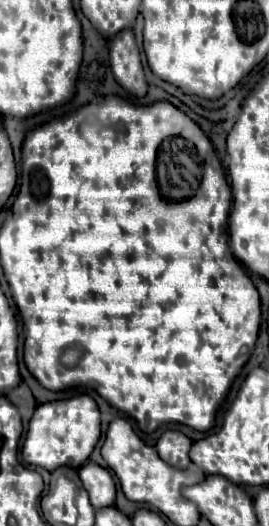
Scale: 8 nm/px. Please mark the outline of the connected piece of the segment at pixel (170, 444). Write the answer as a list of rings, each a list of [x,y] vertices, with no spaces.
[[[167,430],[161,434],[161,438],[155,444],[159,456],[175,466],[175,468],[187,468],[189,466],[189,448],[191,448],[191,440],[177,430]]]

